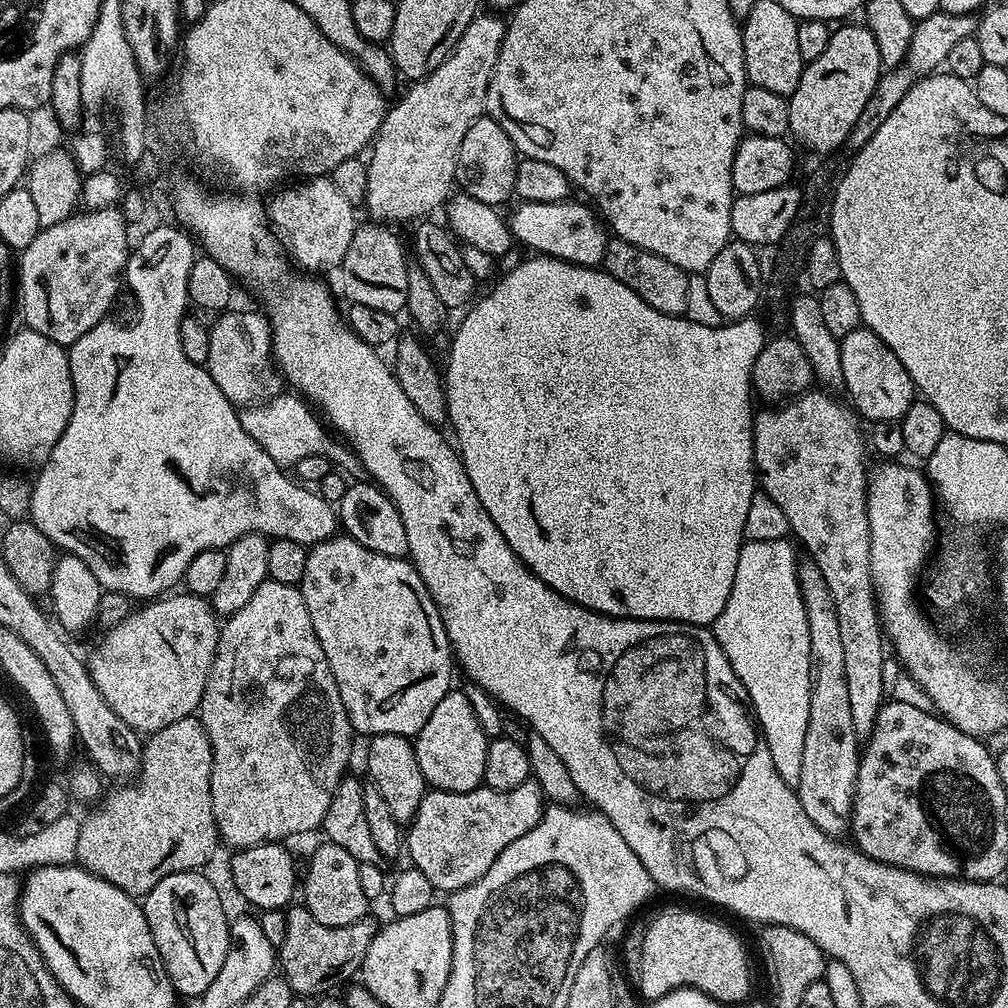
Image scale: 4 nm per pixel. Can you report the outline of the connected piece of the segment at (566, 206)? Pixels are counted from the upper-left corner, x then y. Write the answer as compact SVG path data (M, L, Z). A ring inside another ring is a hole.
M574 200L517 203L516 213L510 216L513 237L525 249L535 250L541 256L553 256L584 268L603 265L609 233L601 217L591 207L588 209L584 204L575 204Z

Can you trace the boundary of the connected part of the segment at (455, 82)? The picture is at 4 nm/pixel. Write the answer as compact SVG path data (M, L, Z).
M477 14L470 22L470 26L466 26L466 30L462 34L462 38L458 38L455 48L452 52L442 61L436 69L423 80L415 81L411 85L412 88L396 105L389 107L384 113L384 121L380 123L380 130L376 133L376 139L370 145L370 153L372 157L367 157L366 163L368 166L368 181L366 182L366 198L364 204L373 221L376 222L392 222L388 220L412 220L411 222L419 221L427 212L432 212L436 207L443 205L445 201L453 195L454 185L456 184L456 163L458 162L458 150L462 146L462 138L466 138L466 130L470 130L470 126L478 119L479 116L485 115L486 112L486 90L490 86L490 78L494 66L498 62L498 50L500 43L504 37L504 29L506 27L505 21L499 20L499 15L488 14L492 16L484 16L485 14Z

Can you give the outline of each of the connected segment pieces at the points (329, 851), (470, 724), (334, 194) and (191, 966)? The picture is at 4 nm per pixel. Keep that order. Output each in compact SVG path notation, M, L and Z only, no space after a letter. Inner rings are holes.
M321 842L313 850L308 860L308 873L302 876L302 904L322 926L350 926L369 915L370 901L362 894L359 866L360 861L337 844Z
M450 690L434 706L434 714L426 718L426 726L416 733L414 743L418 766L422 766L425 785L442 792L469 792L484 784L484 771L486 770L486 750L488 749L489 736L478 724L474 709L463 690Z
M305 177L281 187L272 195L266 208L269 223L281 234L293 263L310 274L324 274L320 272L339 269L344 263L350 239L358 227L358 220L354 218L355 207L339 193L332 180L329 177Z
M200 870L172 872L162 878L162 882L158 882L158 886L154 886L154 890L150 890L142 900L144 917L154 938L154 946L158 946L158 954L162 958L170 982L181 997L203 997L206 986L210 986L210 982L214 982L214 977L218 975L218 970L222 970L222 962L226 962L228 953L230 916L224 913L224 900L220 897L219 890L203 876L204 874Z

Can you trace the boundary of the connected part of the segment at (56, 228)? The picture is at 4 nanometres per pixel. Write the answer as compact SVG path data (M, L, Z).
M119 207L94 208L91 210L80 210L70 216L57 219L49 226L41 227L40 233L34 238L34 242L30 242L30 246L26 246L20 253L20 272L18 268L18 308L24 311L23 323L27 327L32 328L38 334L42 334L46 338L50 338L54 342L71 346L74 342L78 342L78 338L82 338L82 334L86 334L90 330L94 330L94 326L98 326L109 315L108 311L112 308L112 303L116 300L120 288L122 292L122 281L126 276L128 266L128 257L130 255L130 245L127 242L127 226L129 221L126 219L123 211Z

